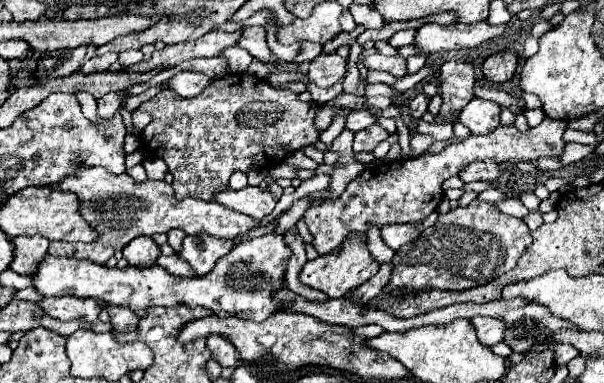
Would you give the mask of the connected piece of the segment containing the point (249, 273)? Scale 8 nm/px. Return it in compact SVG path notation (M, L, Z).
M266 233L252 241L236 245L228 255L220 257L216 267L202 277L174 277L166 273L160 265L150 267L132 267L126 269L106 267L92 261L68 259L48 255L42 265L38 265L38 273L34 273L32 283L34 289L44 297L92 297L108 305L124 305L132 311L148 309L154 305L172 307L172 305L190 305L190 307L206 307L220 317L242 317L250 321L264 321L270 313L282 311L282 301L274 301L274 289L286 283L286 261L290 259L290 249L284 243L282 235Z

